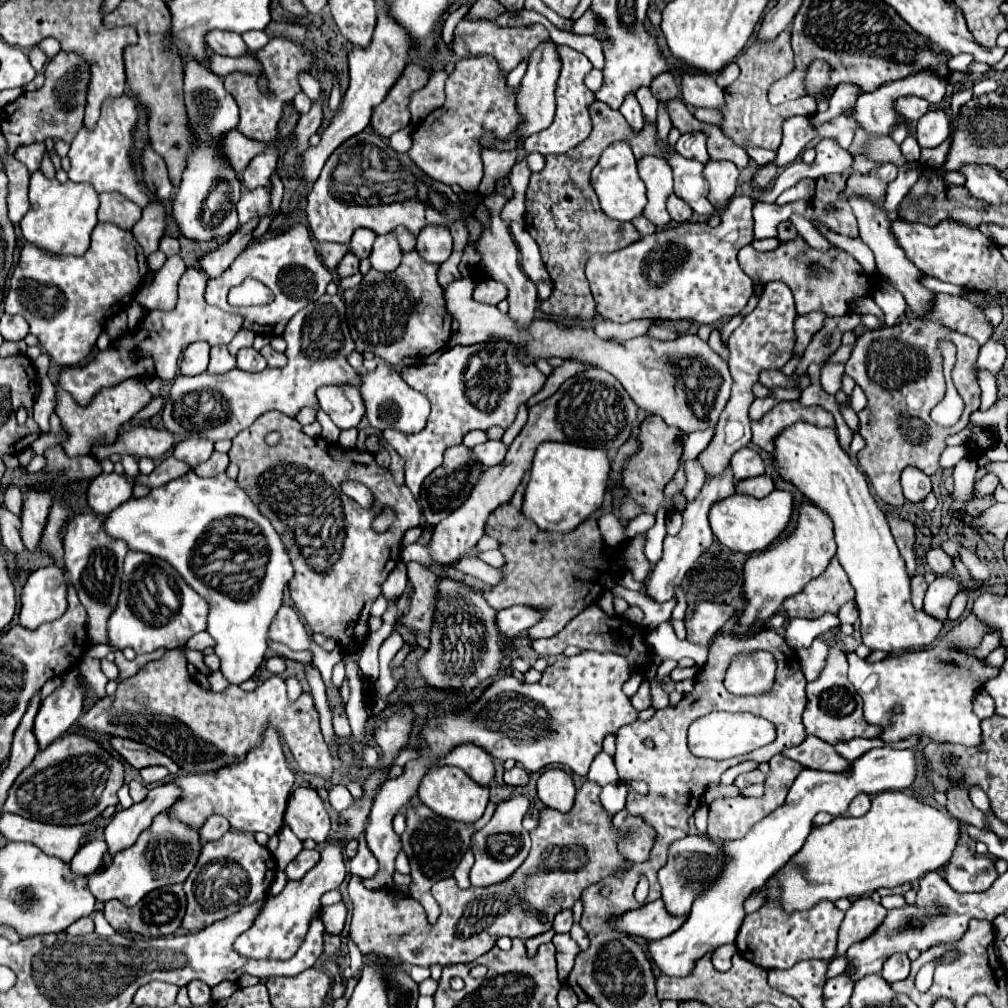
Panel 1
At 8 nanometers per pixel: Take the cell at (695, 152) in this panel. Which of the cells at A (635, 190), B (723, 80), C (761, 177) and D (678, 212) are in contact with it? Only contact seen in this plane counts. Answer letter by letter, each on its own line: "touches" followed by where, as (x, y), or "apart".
A: apart
B: apart
C: apart
D: apart

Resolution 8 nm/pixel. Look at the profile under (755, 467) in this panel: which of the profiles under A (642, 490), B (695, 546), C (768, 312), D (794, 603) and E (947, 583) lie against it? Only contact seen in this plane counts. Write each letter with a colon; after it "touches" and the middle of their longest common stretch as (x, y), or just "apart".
A: apart
B: touches (732, 472)
C: touches (736, 452)
D: apart
E: apart

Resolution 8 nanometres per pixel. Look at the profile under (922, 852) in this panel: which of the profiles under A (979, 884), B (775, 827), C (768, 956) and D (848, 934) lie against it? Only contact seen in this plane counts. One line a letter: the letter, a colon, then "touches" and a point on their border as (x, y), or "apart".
A: touches (951, 855)
B: touches (789, 861)
C: touches (799, 910)
D: touches (860, 896)

